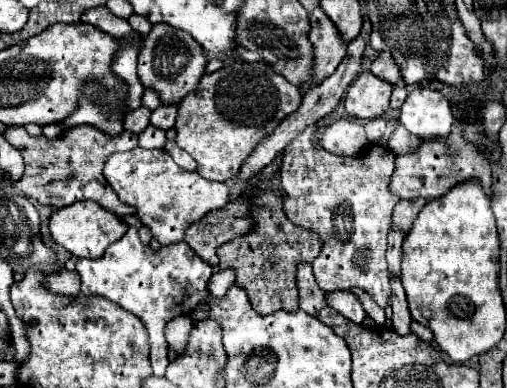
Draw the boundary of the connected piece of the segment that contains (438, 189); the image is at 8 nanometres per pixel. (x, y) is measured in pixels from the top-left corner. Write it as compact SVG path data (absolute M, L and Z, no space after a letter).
M454 125L454 129L442 137L442 139L422 139L420 147L410 155L396 155L396 169L390 179L390 191L396 193L400 199L436 199L442 197L448 189L452 189L456 183L468 181L468 179L480 179L484 185L486 195L490 197L490 161L482 149L478 149L472 141L464 137L462 127Z

